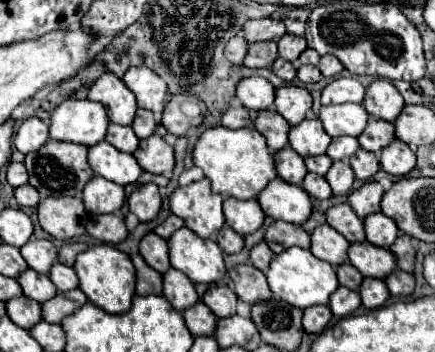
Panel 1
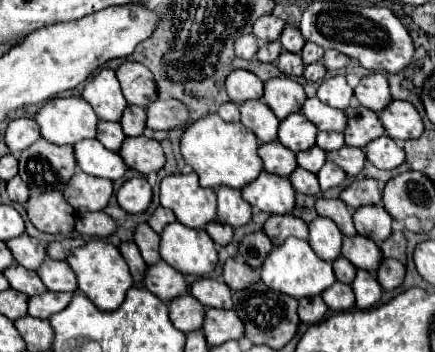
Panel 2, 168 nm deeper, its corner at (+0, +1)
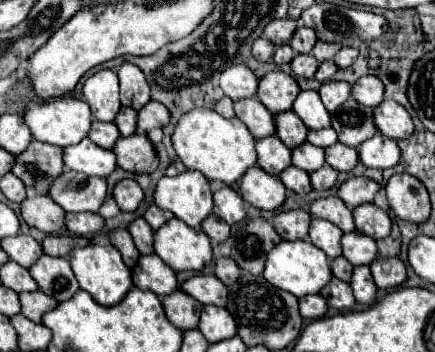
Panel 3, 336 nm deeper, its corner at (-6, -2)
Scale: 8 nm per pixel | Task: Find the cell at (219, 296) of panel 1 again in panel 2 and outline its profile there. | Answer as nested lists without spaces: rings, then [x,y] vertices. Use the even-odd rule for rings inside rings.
[[[199,278],[189,290],[205,308],[231,308],[231,290],[225,282],[213,278]]]

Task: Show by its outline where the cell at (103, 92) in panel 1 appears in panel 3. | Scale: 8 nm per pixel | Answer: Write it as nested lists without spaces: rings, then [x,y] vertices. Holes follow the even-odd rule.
[[[103,69],[91,75],[83,85],[83,99],[89,103],[93,119],[115,121],[115,115],[121,111],[117,73]]]

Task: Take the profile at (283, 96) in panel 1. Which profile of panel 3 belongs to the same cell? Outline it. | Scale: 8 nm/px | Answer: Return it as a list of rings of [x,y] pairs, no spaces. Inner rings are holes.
[[[273,71],[259,81],[257,97],[273,115],[279,115],[291,109],[291,103],[295,103],[295,95],[299,95],[299,91],[301,87],[291,75]]]

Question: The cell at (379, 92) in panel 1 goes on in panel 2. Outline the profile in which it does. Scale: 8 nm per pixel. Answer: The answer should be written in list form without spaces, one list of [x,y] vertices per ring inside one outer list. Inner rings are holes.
[[[373,72],[369,76],[363,76],[359,86],[355,88],[355,98],[369,110],[373,112],[381,112],[381,108],[385,108],[385,104],[389,104],[391,94],[389,94],[389,84],[387,84],[387,76],[381,72]]]

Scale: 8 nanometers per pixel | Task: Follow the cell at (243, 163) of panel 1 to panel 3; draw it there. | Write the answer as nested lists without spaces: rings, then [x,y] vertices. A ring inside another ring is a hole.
[[[193,109],[181,115],[171,139],[183,165],[203,173],[209,181],[221,181],[223,185],[231,187],[245,175],[249,167],[257,165],[255,139],[247,127],[237,117],[225,119],[213,109]]]

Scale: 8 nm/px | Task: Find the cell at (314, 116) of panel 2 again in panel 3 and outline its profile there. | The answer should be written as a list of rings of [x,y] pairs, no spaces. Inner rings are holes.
[[[301,91],[293,103],[293,113],[297,113],[309,129],[331,127],[331,113],[325,111],[317,91]]]

